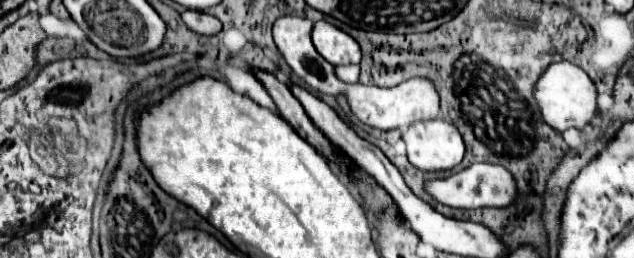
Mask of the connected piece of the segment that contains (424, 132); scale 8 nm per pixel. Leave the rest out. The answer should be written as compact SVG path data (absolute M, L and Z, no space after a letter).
M440 119L418 121L410 125L406 131L402 131L402 139L408 147L408 161L420 171L448 171L460 165L464 157L464 141L458 129L452 123L446 123Z

